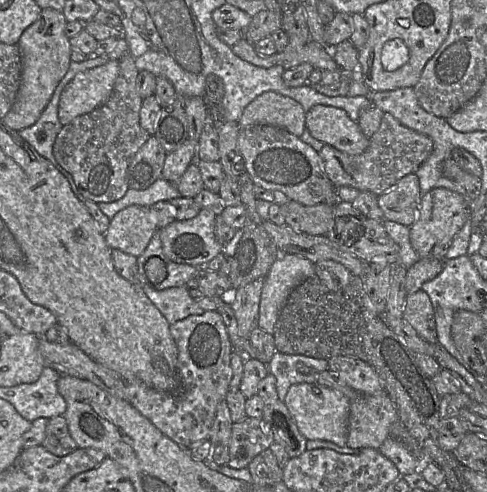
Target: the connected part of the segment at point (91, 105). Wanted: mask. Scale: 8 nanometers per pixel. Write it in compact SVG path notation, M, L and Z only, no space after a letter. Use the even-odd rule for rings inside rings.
M109 60L104 65L78 73L61 93L59 122L67 125L101 107L111 96L118 74L118 60Z

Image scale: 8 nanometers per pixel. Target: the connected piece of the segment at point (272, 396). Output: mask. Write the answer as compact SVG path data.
M269 373L258 383L258 395L263 400L263 420L273 434L273 441L282 445L290 458L306 449L307 439L301 434L288 408L278 397L276 378Z

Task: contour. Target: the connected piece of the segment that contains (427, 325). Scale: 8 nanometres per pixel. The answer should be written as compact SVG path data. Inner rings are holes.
M423 290L407 294L403 318L419 337L431 344L438 343L433 306Z

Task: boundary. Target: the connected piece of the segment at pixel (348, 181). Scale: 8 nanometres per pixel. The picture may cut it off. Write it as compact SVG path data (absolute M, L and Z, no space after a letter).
M385 112L379 128L369 138L369 146L364 152L349 155L325 144L318 153L328 178L336 188L349 186L378 196L388 191L404 176L415 173L429 157L432 149L433 141L430 137L404 126L393 115Z

